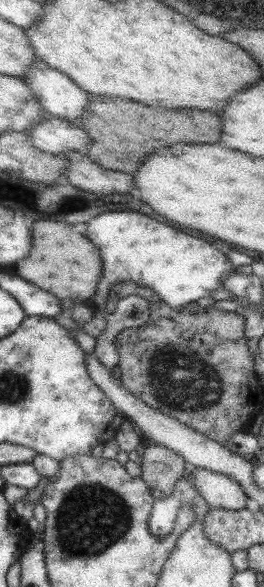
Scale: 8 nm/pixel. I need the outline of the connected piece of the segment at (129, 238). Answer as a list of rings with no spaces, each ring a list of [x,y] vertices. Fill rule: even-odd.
[[[133,210],[105,212],[105,214],[95,216],[93,220],[89,220],[87,238],[91,238],[91,242],[101,250],[101,258],[103,258],[103,274],[101,274],[103,278],[99,282],[97,292],[89,300],[95,311],[100,307],[105,307],[113,286],[127,281],[153,289],[161,297],[161,300],[173,308],[195,303],[199,298],[209,296],[213,290],[221,288],[223,280],[227,280],[229,274],[235,269],[225,252],[219,251],[205,238],[189,236],[185,232],[171,228],[165,222],[159,222],[155,218],[149,218],[149,216],[145,216],[141,212],[133,212]]]

